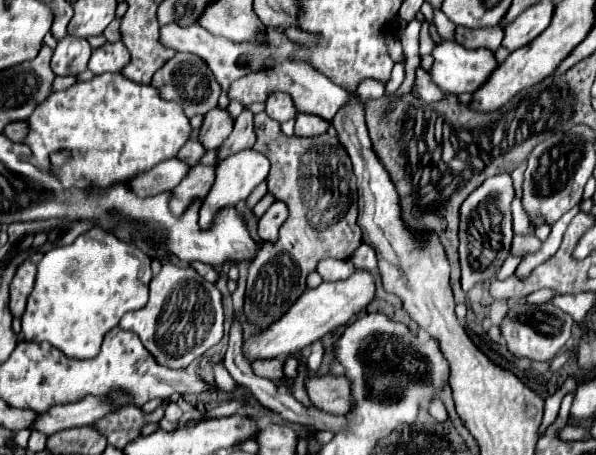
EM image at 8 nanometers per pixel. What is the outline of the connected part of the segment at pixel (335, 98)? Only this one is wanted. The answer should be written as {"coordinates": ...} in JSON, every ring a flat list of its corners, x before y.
{"coordinates":[[290,61,286,65,274,67,272,71,250,73,250,77,242,77,242,79,234,81,228,89,228,99,238,101,242,105,264,103,266,97,274,91,282,91,282,93,290,95,292,101,294,101,294,107,298,109,298,113,318,115,324,121,332,121,334,115,350,103,350,95,342,87,334,85,328,77,322,77,320,73,314,73,314,69,310,69,310,65,290,65]]}

